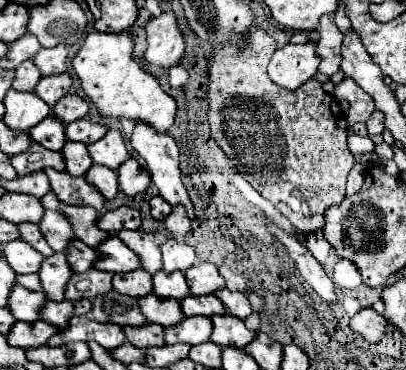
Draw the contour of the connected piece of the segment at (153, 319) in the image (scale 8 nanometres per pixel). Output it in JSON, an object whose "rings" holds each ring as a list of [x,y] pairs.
{"rings":[[[155,293],[139,299],[139,307],[149,323],[159,323],[163,327],[177,325],[185,317],[181,311],[181,303],[177,299],[161,299]]]}

